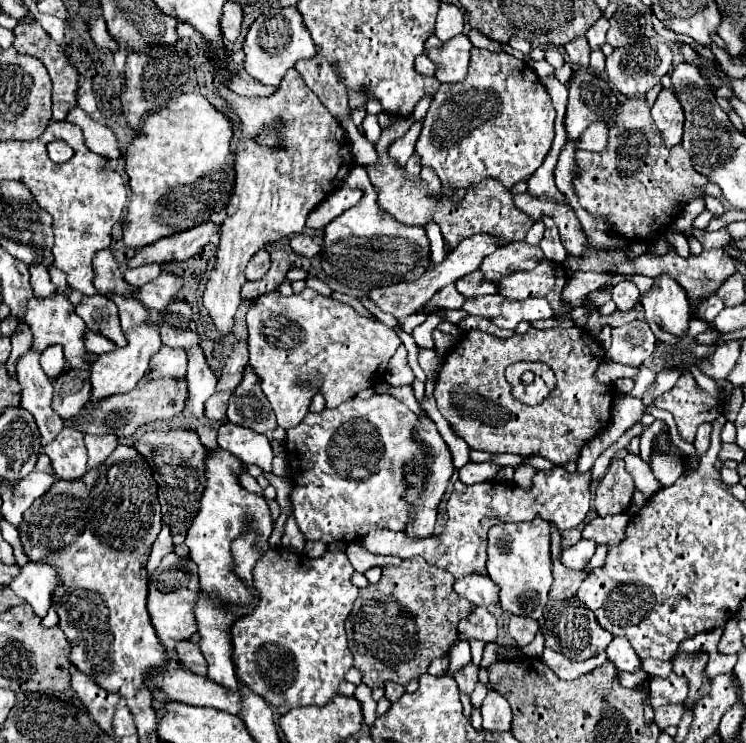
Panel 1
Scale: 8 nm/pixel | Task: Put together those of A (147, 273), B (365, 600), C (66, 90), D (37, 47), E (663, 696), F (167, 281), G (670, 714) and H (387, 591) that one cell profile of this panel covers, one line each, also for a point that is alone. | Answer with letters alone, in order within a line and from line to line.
A
B H
C D
E
F
G

